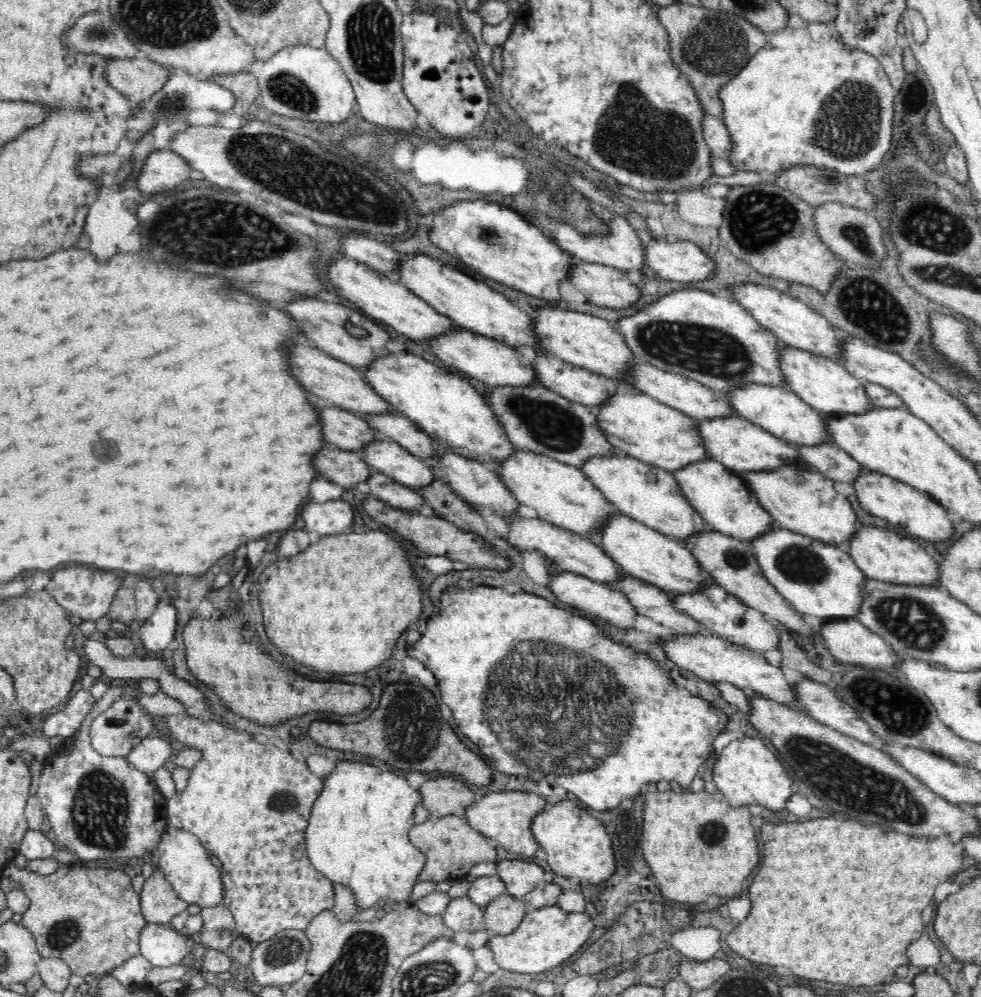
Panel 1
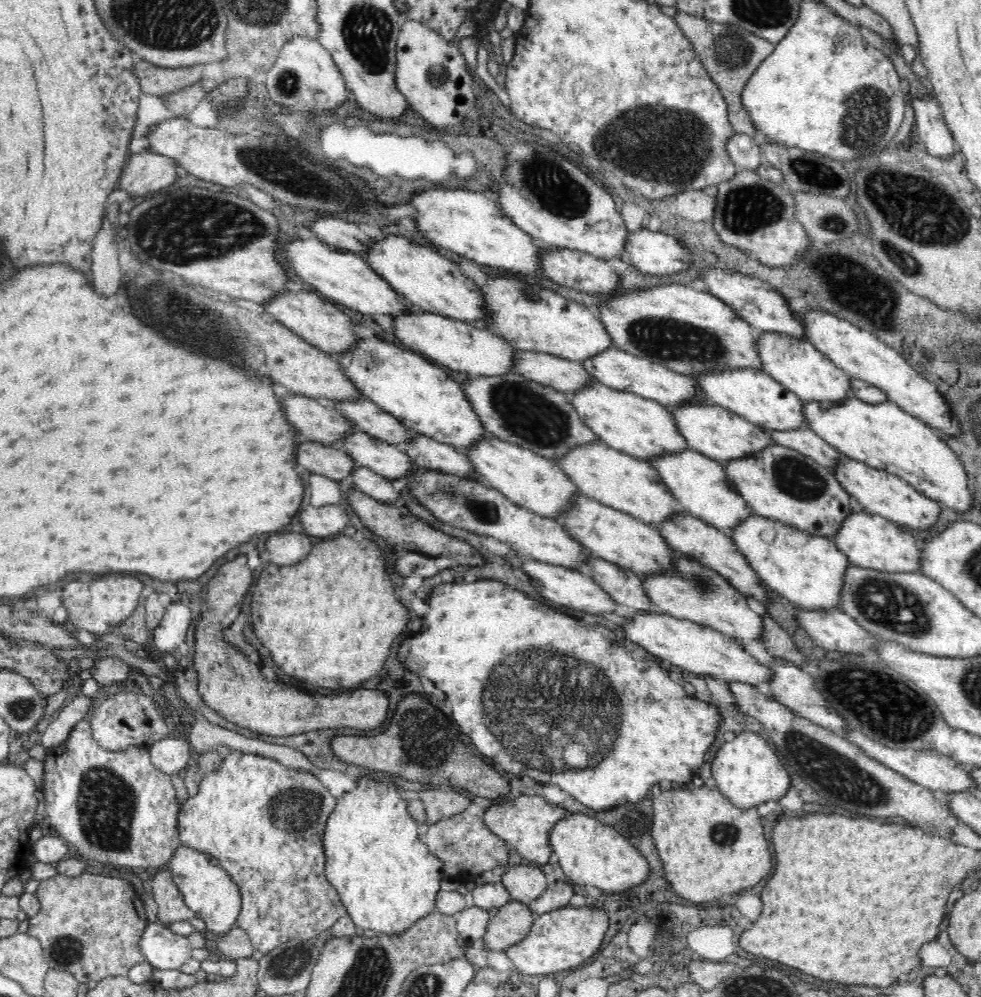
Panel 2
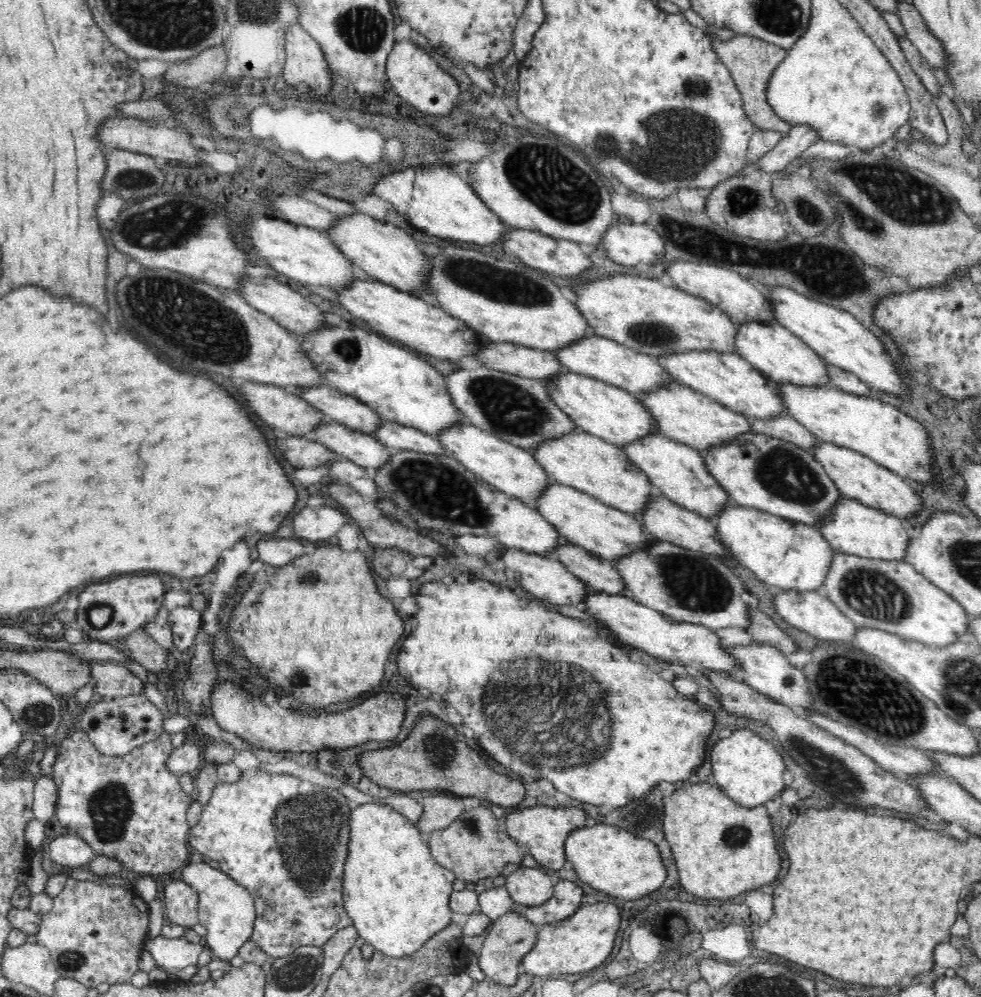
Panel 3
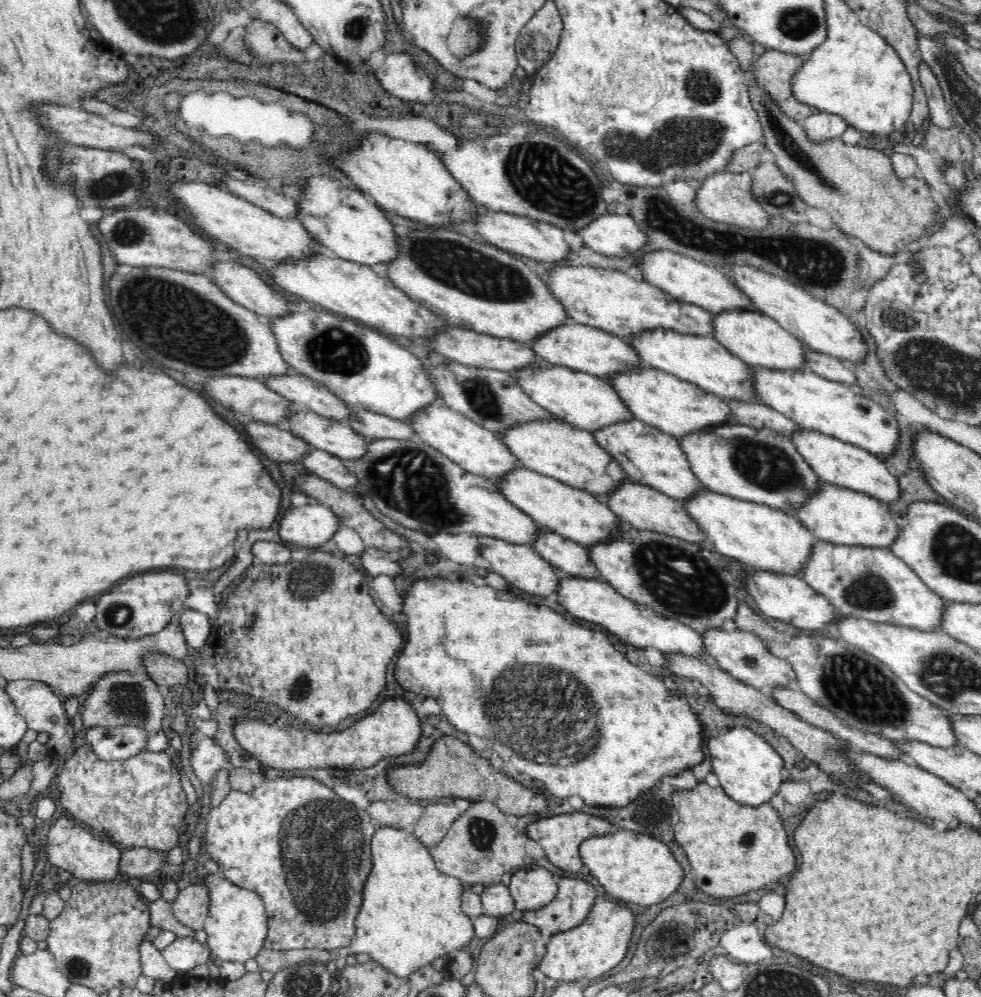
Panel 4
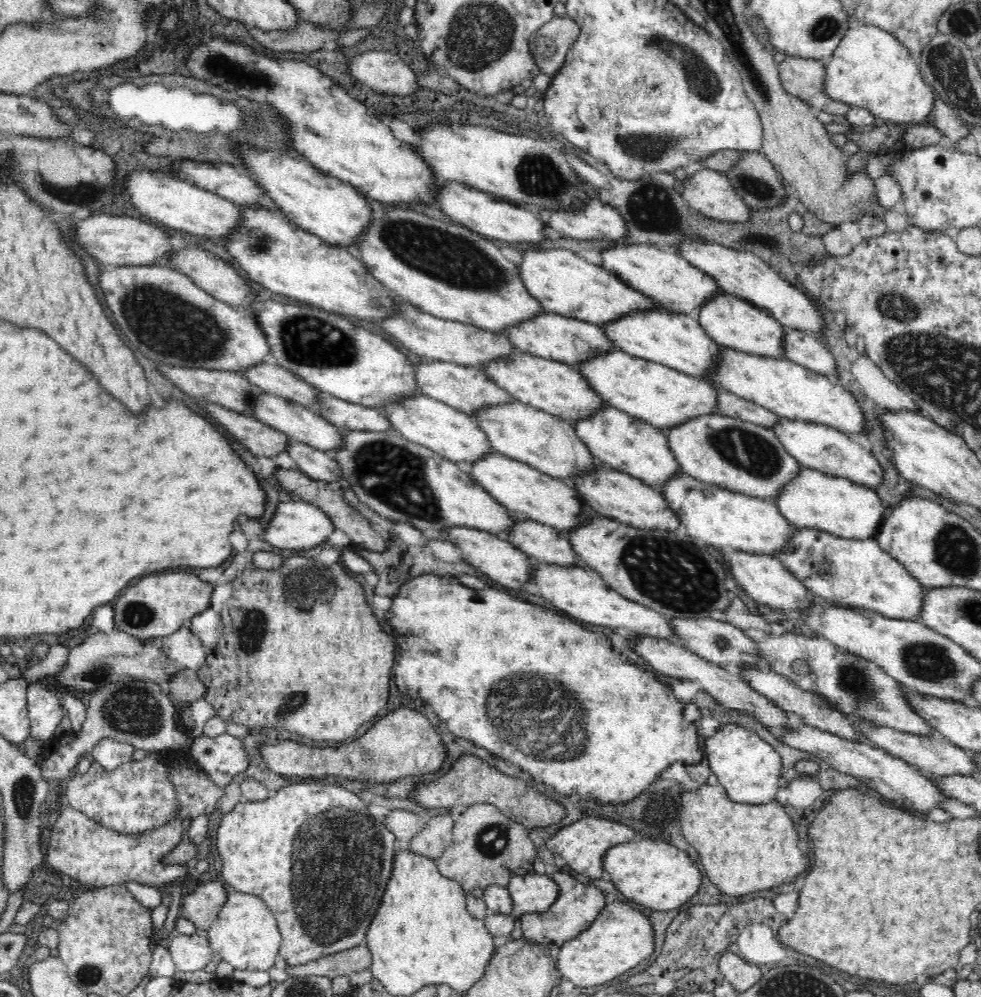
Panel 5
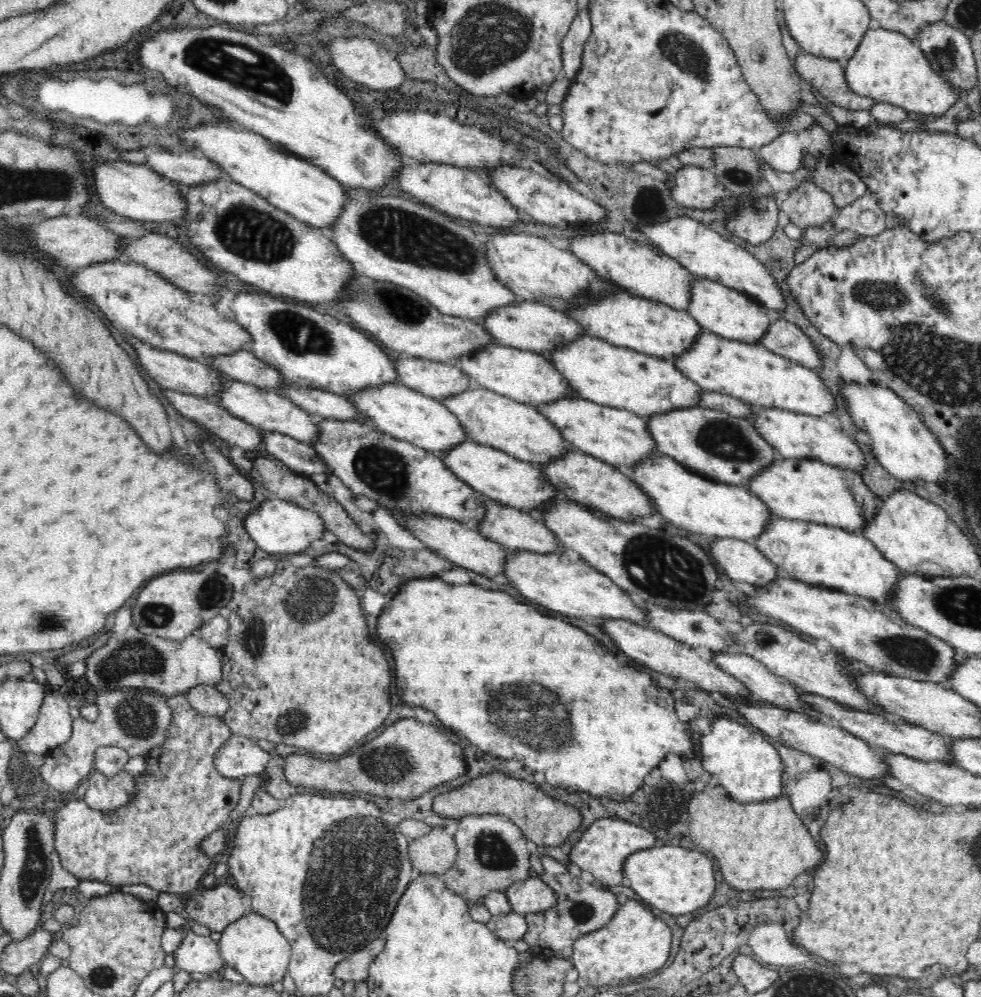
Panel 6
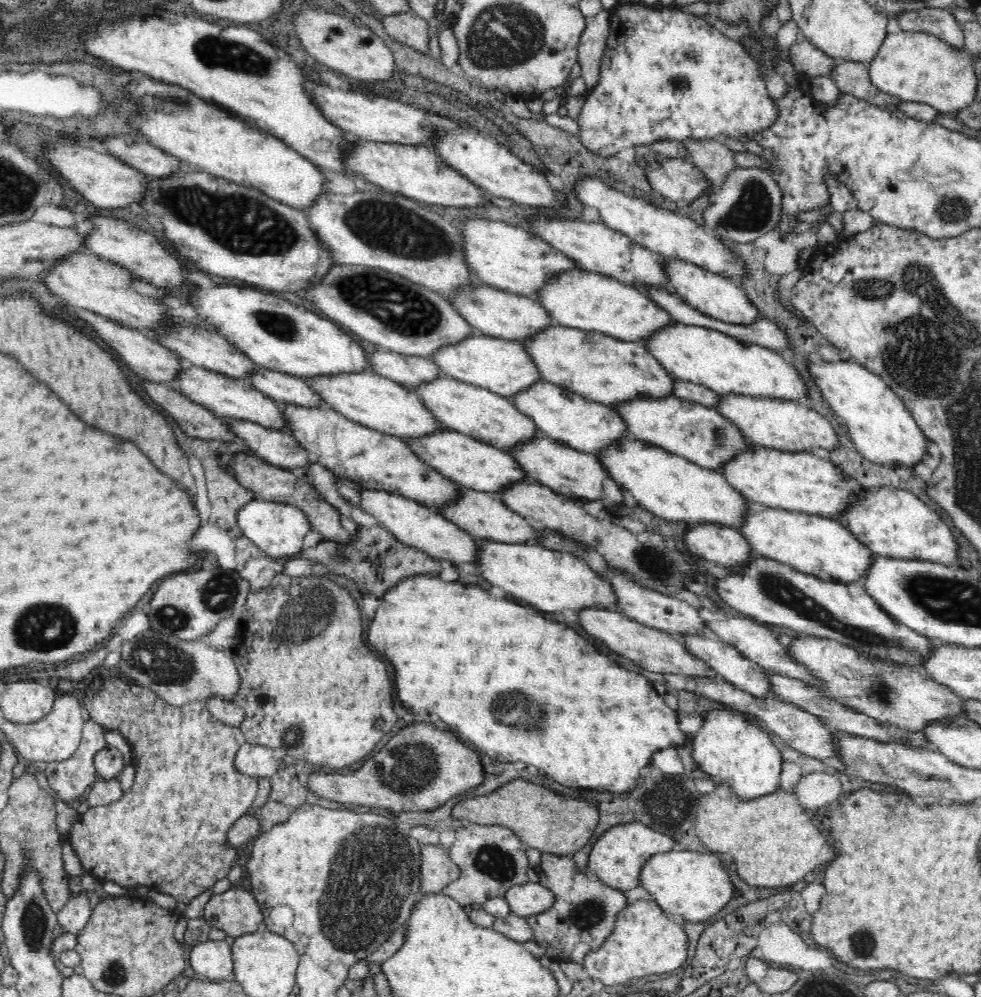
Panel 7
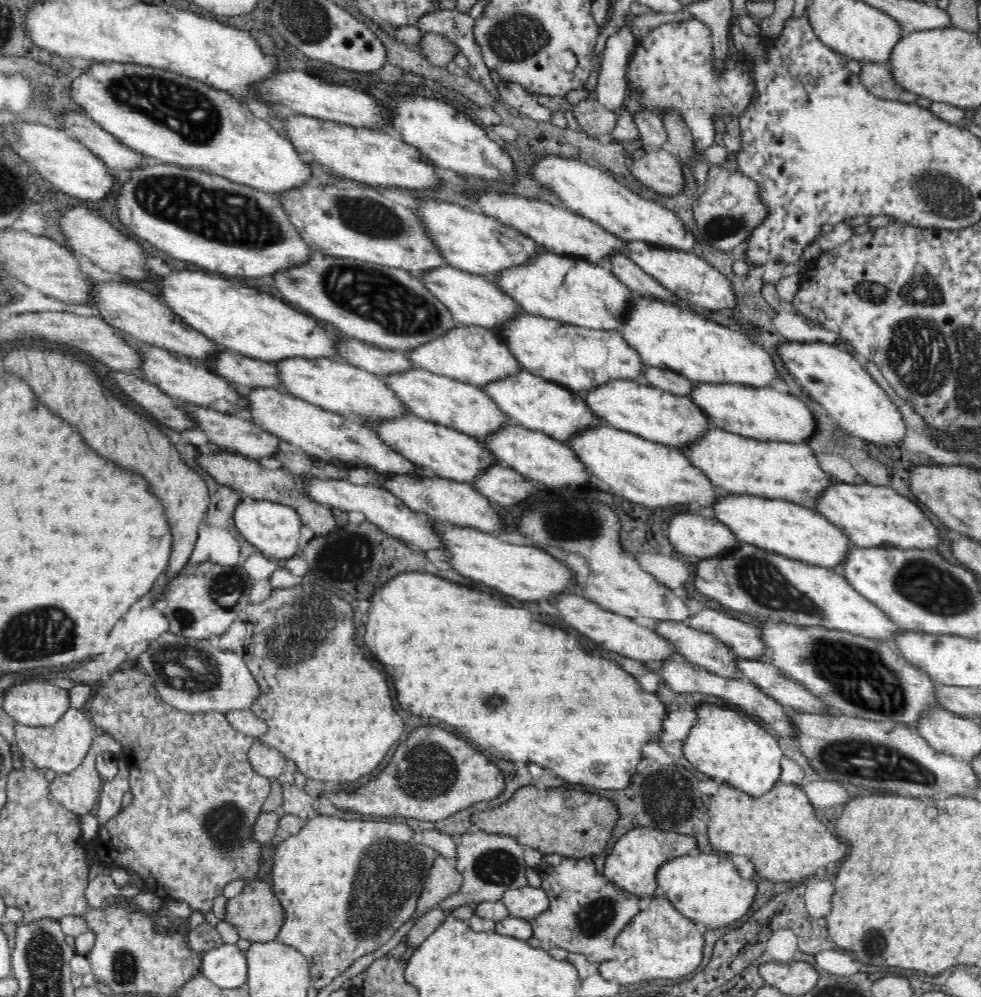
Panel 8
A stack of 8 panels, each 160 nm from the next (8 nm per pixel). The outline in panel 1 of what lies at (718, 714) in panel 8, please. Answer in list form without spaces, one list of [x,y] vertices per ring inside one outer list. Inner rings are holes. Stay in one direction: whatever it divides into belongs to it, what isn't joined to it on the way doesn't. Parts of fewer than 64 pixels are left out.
[[[744,737],[731,741],[720,752],[714,764],[714,782],[717,790],[724,795],[726,802],[734,808],[748,807],[750,804],[765,806],[766,812],[785,810],[788,798],[792,796],[792,780],[776,758],[776,754],[758,737]]]

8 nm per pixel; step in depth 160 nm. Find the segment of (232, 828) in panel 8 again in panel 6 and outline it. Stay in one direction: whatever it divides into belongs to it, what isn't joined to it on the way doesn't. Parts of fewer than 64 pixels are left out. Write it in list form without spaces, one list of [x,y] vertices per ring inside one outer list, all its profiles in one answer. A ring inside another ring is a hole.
[[[178,694],[176,696],[165,698],[165,703],[171,708],[172,718],[170,726],[166,731],[166,742],[162,746],[156,746],[146,753],[146,770],[138,776],[138,790],[136,790],[136,796],[132,798],[132,804],[128,804],[126,808],[122,810],[116,810],[114,814],[101,814],[100,811],[94,811],[88,805],[81,803],[79,799],[69,801],[58,812],[54,814],[54,849],[58,850],[58,856],[62,860],[62,866],[70,874],[74,874],[79,880],[99,880],[100,882],[117,885],[117,886],[130,886],[130,884],[143,884],[149,886],[153,890],[159,893],[176,894],[181,896],[194,893],[199,886],[202,885],[202,880],[208,870],[213,870],[214,855],[208,855],[200,849],[200,842],[212,834],[215,830],[218,830],[224,823],[228,823],[230,820],[230,812],[236,808],[238,800],[240,800],[240,790],[242,790],[242,779],[229,779],[223,777],[214,768],[214,758],[216,752],[228,741],[233,732],[228,724],[224,723],[224,719],[221,717],[214,717],[210,715],[202,714],[198,709],[194,708],[186,695]]]

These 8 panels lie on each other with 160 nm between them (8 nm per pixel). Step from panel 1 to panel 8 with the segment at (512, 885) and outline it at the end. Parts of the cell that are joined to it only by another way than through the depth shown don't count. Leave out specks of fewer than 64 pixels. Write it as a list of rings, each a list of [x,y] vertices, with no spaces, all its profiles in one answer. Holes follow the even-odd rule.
[[[528,884],[523,888],[504,892],[501,901],[507,906],[509,916],[529,922],[549,907],[547,893],[542,888],[532,888]]]

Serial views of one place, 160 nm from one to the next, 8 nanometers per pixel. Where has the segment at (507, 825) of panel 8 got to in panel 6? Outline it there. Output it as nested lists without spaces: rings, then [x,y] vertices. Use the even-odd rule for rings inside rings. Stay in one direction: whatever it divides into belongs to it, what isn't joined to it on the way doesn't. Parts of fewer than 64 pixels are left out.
[[[486,772],[460,788],[438,794],[432,807],[440,816],[457,820],[471,813],[499,813],[521,828],[532,847],[566,844],[582,826],[582,814],[573,804],[561,800],[561,796],[546,795],[530,778],[516,779],[503,772]]]

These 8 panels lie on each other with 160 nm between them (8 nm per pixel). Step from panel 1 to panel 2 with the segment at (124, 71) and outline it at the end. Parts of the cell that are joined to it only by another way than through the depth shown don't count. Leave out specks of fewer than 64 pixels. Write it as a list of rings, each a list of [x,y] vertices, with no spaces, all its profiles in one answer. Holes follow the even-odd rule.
[[[136,58],[134,60],[134,73],[140,81],[142,93],[152,96],[170,95],[181,88],[192,86],[200,81],[204,66],[196,64],[196,68],[176,66],[172,68],[159,67],[148,61]]]

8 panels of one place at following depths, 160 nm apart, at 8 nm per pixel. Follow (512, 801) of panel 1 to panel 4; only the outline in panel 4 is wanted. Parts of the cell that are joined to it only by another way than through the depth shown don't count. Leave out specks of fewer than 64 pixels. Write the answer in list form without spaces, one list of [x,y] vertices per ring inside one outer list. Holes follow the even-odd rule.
[[[578,811],[578,814],[560,814],[560,816],[554,815],[554,818],[538,820],[538,822],[530,824],[526,832],[528,832],[528,838],[538,842],[545,850],[546,858],[554,866],[566,872],[579,873],[584,870],[580,856],[577,854],[580,842],[588,840],[590,836],[604,836],[605,833],[610,833],[612,830],[612,823],[603,815],[598,816],[598,814]]]

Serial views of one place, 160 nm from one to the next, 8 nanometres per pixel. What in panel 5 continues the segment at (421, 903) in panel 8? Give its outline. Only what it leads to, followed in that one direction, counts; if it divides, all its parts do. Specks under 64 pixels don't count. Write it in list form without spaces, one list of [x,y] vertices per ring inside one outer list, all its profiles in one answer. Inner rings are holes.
[[[449,814],[427,818],[424,828],[414,834],[410,840],[411,851],[422,853],[435,861],[445,848],[452,844],[452,819]]]

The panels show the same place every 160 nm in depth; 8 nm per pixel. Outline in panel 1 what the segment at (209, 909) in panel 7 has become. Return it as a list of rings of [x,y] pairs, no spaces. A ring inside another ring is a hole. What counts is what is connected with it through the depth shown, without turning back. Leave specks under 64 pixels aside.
[[[154,868],[138,894],[140,912],[148,923],[168,925],[176,914],[187,910],[187,902],[180,899],[160,868]]]

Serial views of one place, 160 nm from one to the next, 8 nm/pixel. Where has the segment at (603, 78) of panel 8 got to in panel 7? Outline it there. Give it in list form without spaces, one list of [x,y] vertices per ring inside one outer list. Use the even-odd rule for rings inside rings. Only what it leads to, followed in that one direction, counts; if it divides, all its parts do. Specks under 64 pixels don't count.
[[[608,9],[599,11],[594,17],[586,20],[586,28],[580,36],[578,44],[578,63],[581,76],[588,89],[597,82],[597,69],[600,68],[600,54],[604,52],[605,41],[608,40]]]

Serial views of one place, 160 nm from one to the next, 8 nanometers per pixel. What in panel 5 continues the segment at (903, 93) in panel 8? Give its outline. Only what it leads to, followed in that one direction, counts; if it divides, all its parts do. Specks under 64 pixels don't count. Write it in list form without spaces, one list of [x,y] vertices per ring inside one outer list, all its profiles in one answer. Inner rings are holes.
[[[785,55],[777,64],[777,76],[780,79],[781,90],[796,96],[801,102],[808,103],[814,111],[828,112],[845,116],[850,106],[825,98],[820,92],[823,81],[824,61]]]

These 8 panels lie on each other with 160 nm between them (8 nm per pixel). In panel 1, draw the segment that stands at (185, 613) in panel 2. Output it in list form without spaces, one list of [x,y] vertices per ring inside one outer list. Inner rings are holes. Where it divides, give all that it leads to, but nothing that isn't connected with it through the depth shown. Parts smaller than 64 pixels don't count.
[[[156,604],[152,616],[140,626],[140,639],[151,654],[160,656],[168,648],[168,644],[174,644],[178,626],[178,612],[172,604]]]

